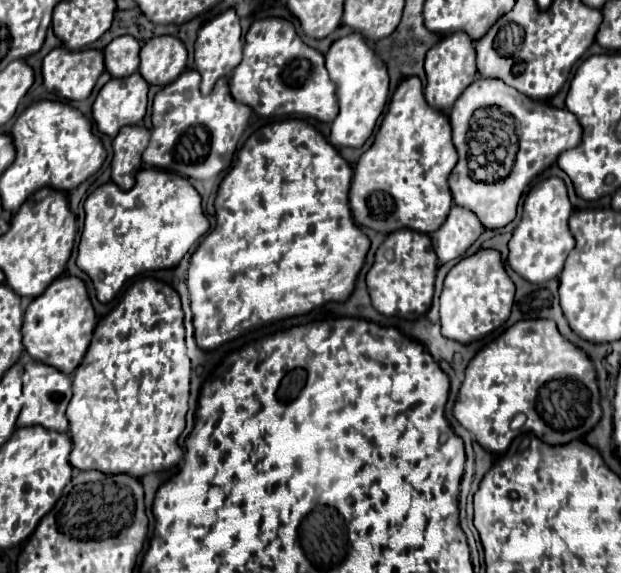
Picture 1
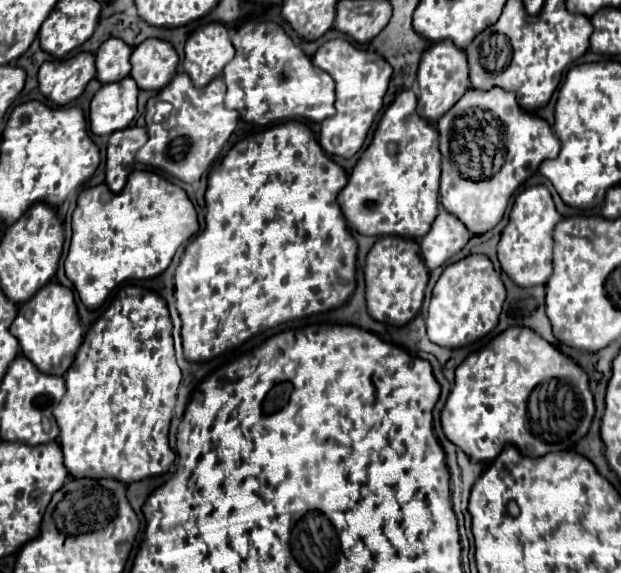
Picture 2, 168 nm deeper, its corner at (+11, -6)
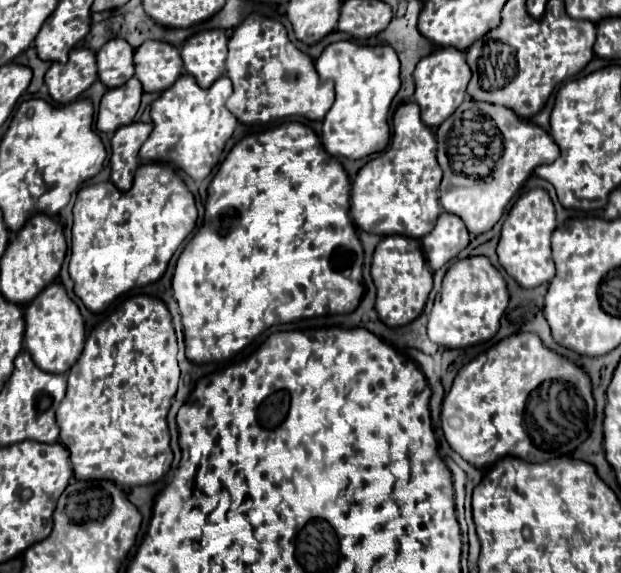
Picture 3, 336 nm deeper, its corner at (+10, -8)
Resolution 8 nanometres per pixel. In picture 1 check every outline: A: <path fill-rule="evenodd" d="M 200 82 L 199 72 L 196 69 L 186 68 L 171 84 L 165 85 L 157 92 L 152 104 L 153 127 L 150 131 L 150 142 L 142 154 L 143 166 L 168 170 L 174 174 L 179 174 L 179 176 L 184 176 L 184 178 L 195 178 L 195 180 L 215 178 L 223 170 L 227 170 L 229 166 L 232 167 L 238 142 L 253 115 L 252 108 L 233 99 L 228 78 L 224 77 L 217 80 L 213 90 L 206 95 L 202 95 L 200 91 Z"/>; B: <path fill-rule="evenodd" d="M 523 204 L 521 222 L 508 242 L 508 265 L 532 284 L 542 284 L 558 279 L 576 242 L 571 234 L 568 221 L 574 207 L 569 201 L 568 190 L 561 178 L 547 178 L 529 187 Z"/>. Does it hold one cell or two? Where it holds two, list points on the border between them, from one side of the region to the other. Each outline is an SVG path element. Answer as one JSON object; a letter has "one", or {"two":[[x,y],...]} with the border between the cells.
{"A":"one","B":"one"}

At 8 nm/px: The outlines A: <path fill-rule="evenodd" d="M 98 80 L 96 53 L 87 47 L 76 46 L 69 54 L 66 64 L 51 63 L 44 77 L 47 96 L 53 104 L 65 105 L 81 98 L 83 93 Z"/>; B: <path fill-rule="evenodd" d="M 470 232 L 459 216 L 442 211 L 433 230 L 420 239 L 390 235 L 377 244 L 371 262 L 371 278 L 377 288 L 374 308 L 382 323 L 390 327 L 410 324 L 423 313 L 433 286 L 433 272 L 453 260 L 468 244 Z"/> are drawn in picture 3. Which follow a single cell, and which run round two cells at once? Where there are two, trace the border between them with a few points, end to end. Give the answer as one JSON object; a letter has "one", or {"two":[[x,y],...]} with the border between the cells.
{"A":"one","B":{"two":[[420,239],[422,254],[433,271]]}}

